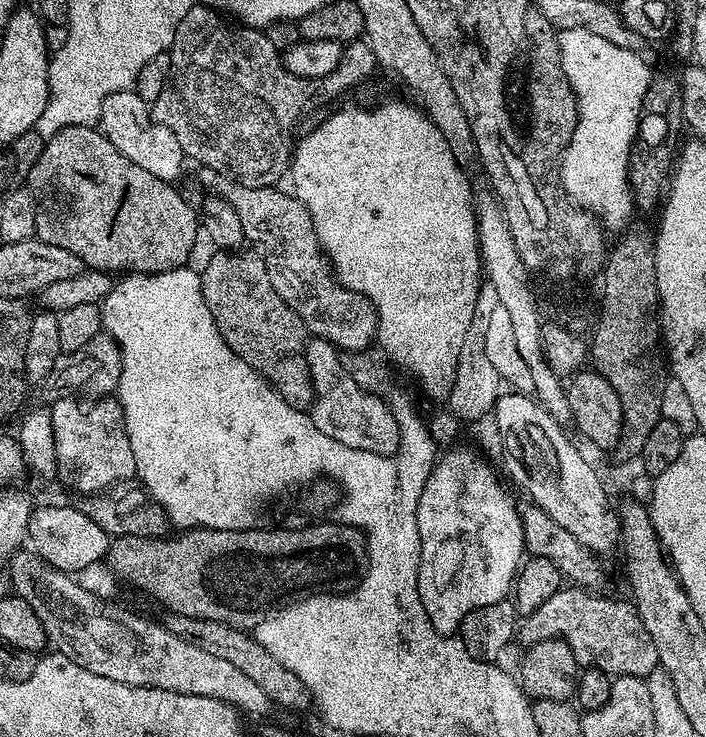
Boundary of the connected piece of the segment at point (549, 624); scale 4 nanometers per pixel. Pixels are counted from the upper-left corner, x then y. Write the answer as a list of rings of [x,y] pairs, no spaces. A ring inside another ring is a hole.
[[[561,586],[554,594],[554,598],[542,602],[538,610],[534,610],[526,617],[522,624],[522,636],[524,632],[528,642],[553,638],[562,640],[572,649],[577,665],[597,668],[613,678],[617,676],[651,677],[651,672],[660,668],[658,646],[654,646],[654,638],[650,638],[635,607],[627,599],[626,601],[607,600],[604,596],[596,595],[600,594],[593,594],[579,586]]]

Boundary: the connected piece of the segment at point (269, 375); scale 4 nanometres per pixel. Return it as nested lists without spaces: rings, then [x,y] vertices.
[[[216,250],[200,272],[202,294],[222,338],[234,354],[242,358],[266,380],[286,403],[303,410],[312,406],[312,379],[308,365],[310,333],[302,318],[286,306],[274,290],[264,259],[255,251]]]

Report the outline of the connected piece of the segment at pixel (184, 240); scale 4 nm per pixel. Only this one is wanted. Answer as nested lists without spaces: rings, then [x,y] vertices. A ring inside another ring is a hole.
[[[66,126],[62,130],[58,130],[58,134],[47,137],[42,154],[38,154],[38,162],[34,162],[34,170],[28,172],[26,186],[32,191],[36,207],[35,239],[46,242],[50,246],[62,246],[66,250],[70,250],[70,254],[74,254],[79,258],[81,265],[87,266],[89,269],[109,274],[147,274],[182,268],[189,263],[188,255],[191,254],[192,247],[196,244],[196,232],[198,236],[198,212],[194,204],[192,208],[191,202],[176,189],[175,183],[162,178],[154,178],[154,174],[142,170],[142,166],[134,166],[134,162],[130,162],[130,158],[118,154],[118,150],[105,138],[104,133],[95,127]]]

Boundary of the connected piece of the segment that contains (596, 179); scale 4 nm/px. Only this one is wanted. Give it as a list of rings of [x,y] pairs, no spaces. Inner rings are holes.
[[[562,28],[559,29],[558,39],[562,70],[574,90],[578,106],[578,122],[560,160],[560,182],[573,204],[585,212],[591,212],[609,233],[619,233],[629,223],[628,215],[634,212],[632,189],[628,187],[628,159],[632,146],[636,143],[640,107],[646,98],[648,86],[652,83],[653,73],[648,72],[648,64],[639,56],[641,53],[637,49],[615,45],[592,34],[588,29]]]

